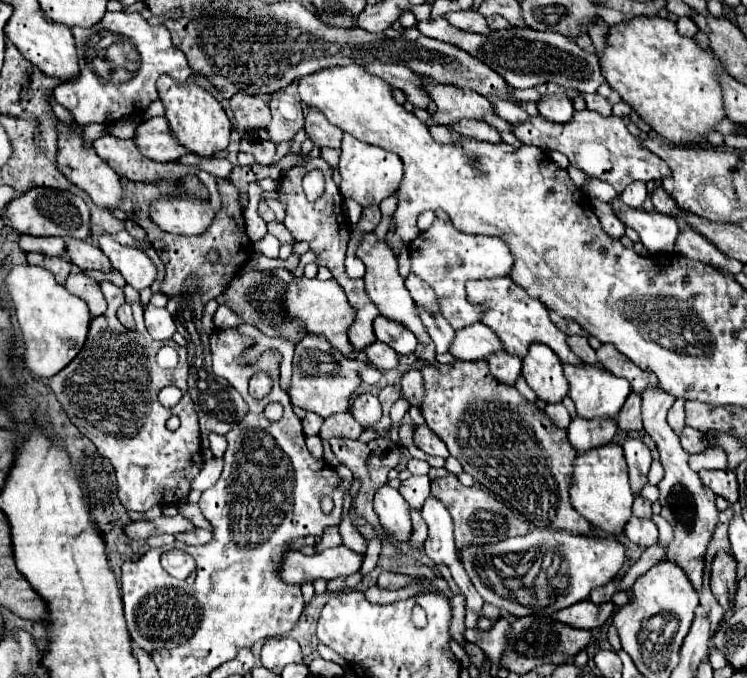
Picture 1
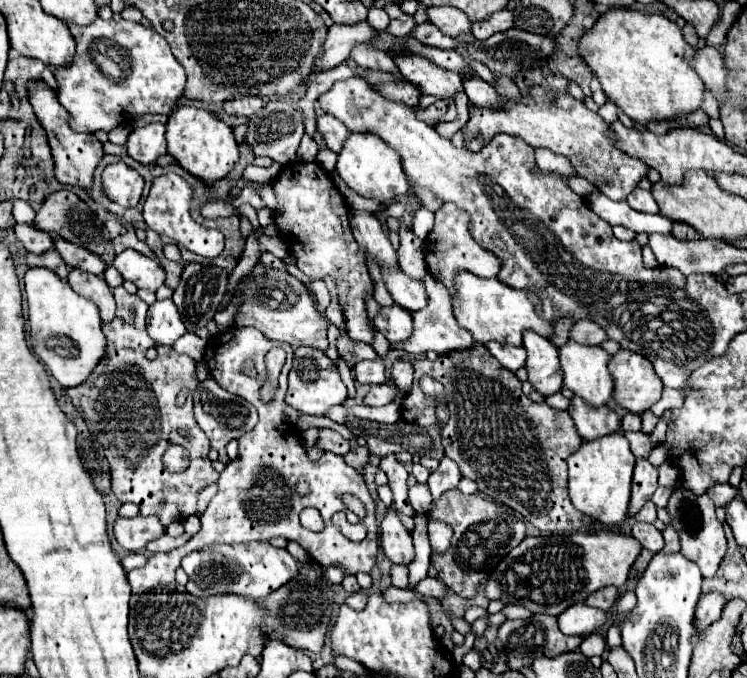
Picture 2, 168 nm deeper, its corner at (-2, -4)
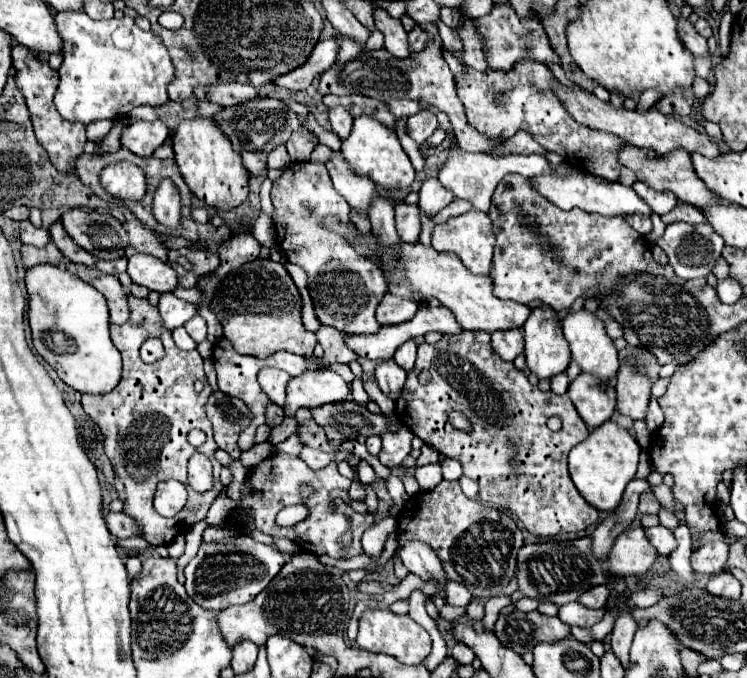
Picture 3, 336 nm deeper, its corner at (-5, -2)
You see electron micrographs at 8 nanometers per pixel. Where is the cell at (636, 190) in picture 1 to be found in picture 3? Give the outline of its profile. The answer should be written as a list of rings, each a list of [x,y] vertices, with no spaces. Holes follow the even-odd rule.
[[[639,180],[633,184],[633,190],[635,190],[637,196],[639,196],[645,204],[649,204],[649,208],[651,208],[655,214],[659,214],[659,216],[667,214],[667,212],[673,210],[675,204],[677,204],[673,192],[655,192],[653,188],[647,188],[647,186],[645,186],[643,182],[639,182]]]

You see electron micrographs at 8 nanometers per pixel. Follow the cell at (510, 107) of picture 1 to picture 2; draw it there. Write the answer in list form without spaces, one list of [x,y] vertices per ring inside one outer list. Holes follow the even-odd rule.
[[[474,76],[470,80],[464,78],[464,90],[468,94],[470,104],[474,104],[478,108],[488,108],[488,110],[504,108],[504,102],[502,102],[500,94],[494,90],[494,86],[490,86],[488,82],[484,82],[478,76]]]

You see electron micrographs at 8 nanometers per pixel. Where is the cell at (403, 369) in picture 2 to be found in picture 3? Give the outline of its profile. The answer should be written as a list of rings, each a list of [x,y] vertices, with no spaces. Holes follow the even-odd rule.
[[[407,340],[397,348],[393,358],[403,370],[409,372],[413,368],[413,364],[415,364],[415,352],[417,352],[417,342],[415,340]]]

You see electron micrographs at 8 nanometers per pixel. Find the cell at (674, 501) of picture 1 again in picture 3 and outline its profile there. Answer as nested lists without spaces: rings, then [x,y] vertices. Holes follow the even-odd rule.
[[[725,542],[703,546],[693,552],[691,568],[695,568],[695,572],[699,574],[717,574],[725,568],[727,554],[729,554],[729,546]]]

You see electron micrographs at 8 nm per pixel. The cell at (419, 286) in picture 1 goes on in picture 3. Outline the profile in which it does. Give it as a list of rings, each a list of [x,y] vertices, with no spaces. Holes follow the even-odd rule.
[[[403,198],[395,200],[395,224],[399,238],[403,242],[417,242],[419,240],[419,230],[421,230],[421,220],[419,220],[419,210],[413,204],[407,204]]]

